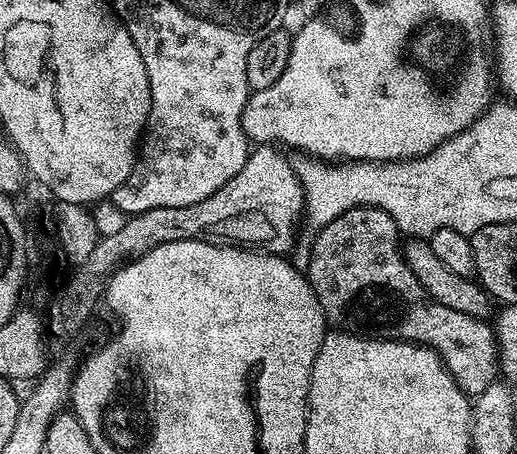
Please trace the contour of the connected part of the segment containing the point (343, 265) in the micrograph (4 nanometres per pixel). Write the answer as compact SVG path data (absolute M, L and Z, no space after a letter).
M352 208L335 218L326 228L320 229L309 252L307 279L326 321L334 329L350 336L367 336L371 340L402 340L408 344L421 344L437 353L451 378L470 398L476 398L495 383L499 372L497 338L484 319L471 314L459 314L429 297L429 292L411 274L399 247L397 223L382 208Z

